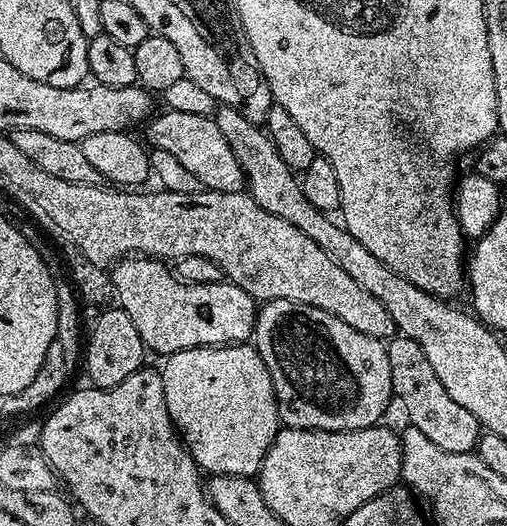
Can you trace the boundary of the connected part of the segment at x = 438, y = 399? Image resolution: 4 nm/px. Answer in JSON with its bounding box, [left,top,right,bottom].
[386,334,481,453]

